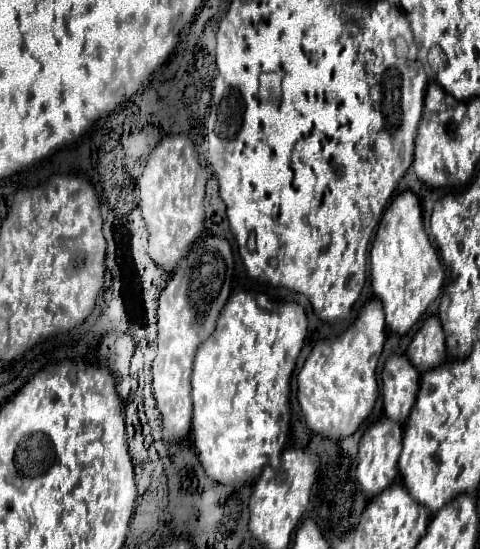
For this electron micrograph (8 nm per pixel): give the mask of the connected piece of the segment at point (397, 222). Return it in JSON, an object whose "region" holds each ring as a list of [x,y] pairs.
{"region":[[[412,190],[398,194],[378,224],[370,250],[370,278],[376,298],[384,304],[386,324],[398,334],[406,334],[420,320],[426,308],[442,294],[446,270],[424,230],[420,200]]]}

